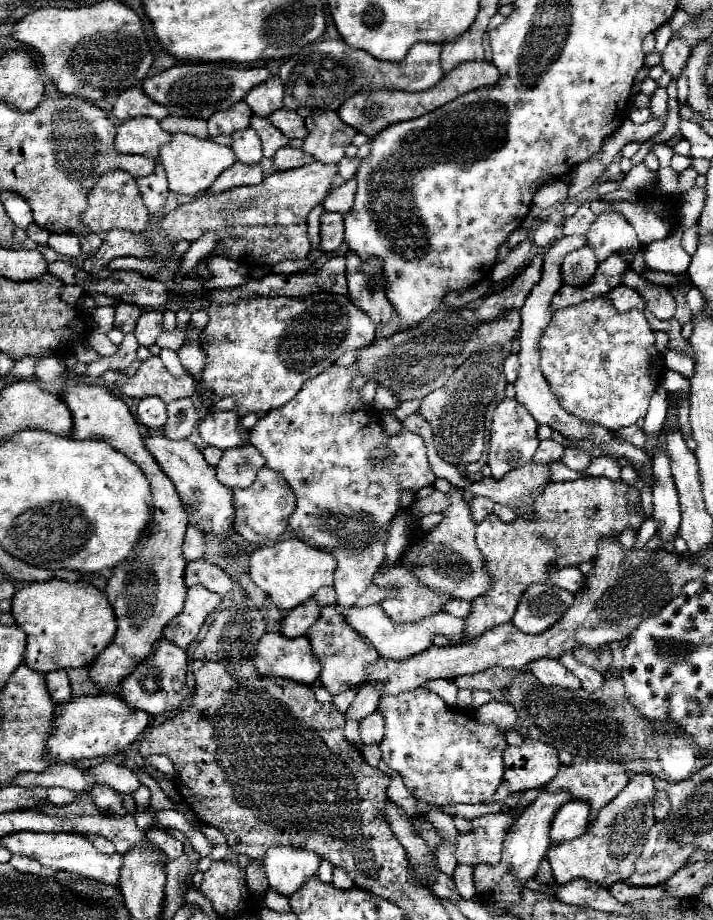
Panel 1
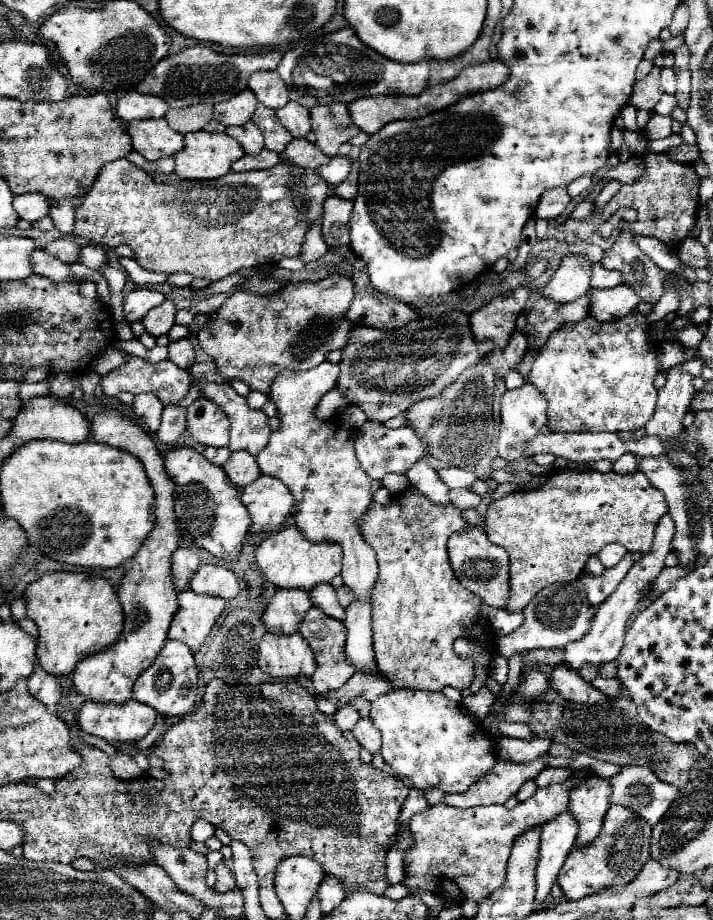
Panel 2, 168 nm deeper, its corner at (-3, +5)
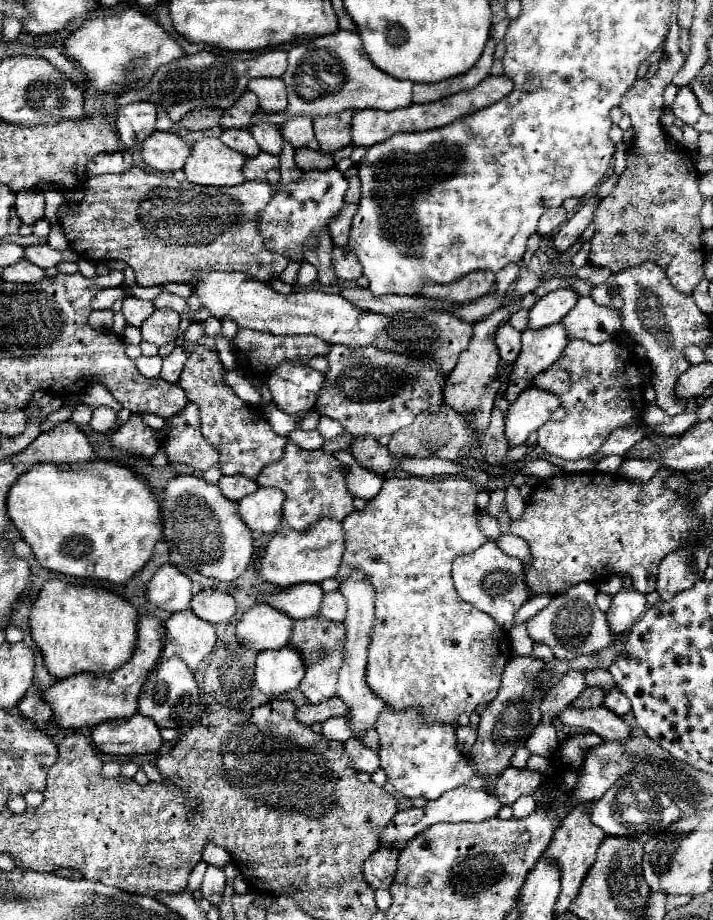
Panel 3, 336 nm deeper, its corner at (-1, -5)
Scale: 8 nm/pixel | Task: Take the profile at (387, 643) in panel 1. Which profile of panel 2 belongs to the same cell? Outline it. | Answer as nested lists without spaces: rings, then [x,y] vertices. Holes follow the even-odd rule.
[[[325,583],[325,585],[317,585],[317,589],[309,591],[309,597],[313,597],[313,605],[319,607],[321,611],[325,611],[329,617],[333,619],[343,619],[345,609],[339,605],[337,597],[335,597],[335,589]]]

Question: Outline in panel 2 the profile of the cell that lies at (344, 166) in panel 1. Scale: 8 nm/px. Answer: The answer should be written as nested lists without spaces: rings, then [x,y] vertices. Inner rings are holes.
[[[335,155],[329,165],[323,165],[321,169],[317,169],[319,177],[327,185],[339,185],[341,181],[345,181],[349,171],[351,171],[351,161],[347,157],[339,157],[339,155]]]

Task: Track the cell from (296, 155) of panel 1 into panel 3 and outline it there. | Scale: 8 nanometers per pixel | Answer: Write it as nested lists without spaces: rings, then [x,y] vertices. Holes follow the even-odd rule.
[[[307,147],[295,151],[295,163],[303,173],[307,173],[307,171],[329,171],[333,167],[333,159],[329,155],[323,155],[319,151],[311,151]]]

